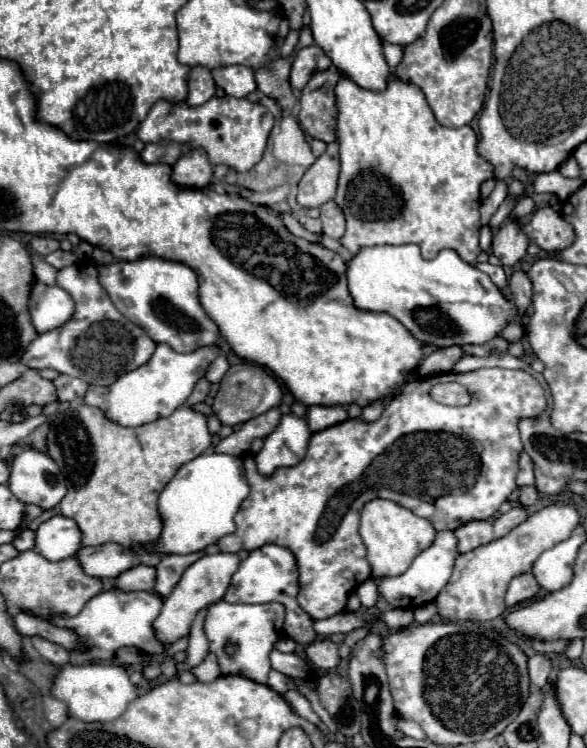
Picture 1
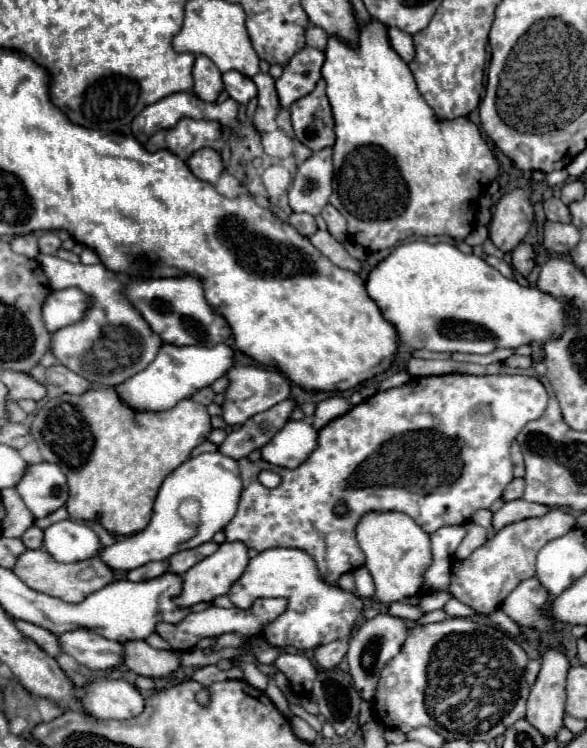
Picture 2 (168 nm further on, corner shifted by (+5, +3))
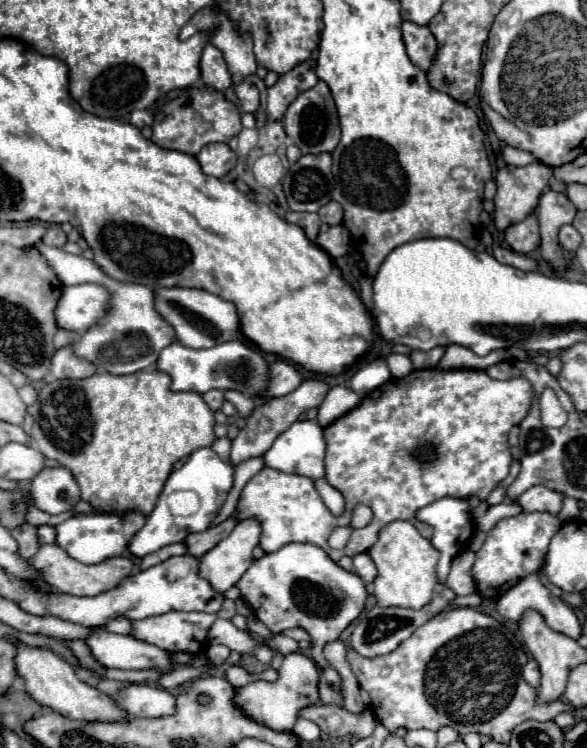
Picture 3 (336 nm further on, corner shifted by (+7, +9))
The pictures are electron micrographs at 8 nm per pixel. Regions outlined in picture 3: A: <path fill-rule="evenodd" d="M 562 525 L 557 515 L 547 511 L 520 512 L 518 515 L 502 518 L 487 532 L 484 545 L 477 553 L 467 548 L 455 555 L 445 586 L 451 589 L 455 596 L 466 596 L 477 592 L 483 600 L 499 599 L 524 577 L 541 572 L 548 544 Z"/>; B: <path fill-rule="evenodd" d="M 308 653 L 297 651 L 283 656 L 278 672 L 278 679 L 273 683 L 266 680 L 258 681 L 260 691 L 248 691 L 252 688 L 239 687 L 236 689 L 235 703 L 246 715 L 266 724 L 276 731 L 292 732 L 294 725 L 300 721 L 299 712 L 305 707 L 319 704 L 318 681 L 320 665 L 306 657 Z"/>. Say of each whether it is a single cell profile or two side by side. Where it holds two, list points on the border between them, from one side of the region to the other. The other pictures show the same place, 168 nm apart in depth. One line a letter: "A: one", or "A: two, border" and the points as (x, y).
A: two, border (475, 553), (470, 574), (476, 591)
B: one

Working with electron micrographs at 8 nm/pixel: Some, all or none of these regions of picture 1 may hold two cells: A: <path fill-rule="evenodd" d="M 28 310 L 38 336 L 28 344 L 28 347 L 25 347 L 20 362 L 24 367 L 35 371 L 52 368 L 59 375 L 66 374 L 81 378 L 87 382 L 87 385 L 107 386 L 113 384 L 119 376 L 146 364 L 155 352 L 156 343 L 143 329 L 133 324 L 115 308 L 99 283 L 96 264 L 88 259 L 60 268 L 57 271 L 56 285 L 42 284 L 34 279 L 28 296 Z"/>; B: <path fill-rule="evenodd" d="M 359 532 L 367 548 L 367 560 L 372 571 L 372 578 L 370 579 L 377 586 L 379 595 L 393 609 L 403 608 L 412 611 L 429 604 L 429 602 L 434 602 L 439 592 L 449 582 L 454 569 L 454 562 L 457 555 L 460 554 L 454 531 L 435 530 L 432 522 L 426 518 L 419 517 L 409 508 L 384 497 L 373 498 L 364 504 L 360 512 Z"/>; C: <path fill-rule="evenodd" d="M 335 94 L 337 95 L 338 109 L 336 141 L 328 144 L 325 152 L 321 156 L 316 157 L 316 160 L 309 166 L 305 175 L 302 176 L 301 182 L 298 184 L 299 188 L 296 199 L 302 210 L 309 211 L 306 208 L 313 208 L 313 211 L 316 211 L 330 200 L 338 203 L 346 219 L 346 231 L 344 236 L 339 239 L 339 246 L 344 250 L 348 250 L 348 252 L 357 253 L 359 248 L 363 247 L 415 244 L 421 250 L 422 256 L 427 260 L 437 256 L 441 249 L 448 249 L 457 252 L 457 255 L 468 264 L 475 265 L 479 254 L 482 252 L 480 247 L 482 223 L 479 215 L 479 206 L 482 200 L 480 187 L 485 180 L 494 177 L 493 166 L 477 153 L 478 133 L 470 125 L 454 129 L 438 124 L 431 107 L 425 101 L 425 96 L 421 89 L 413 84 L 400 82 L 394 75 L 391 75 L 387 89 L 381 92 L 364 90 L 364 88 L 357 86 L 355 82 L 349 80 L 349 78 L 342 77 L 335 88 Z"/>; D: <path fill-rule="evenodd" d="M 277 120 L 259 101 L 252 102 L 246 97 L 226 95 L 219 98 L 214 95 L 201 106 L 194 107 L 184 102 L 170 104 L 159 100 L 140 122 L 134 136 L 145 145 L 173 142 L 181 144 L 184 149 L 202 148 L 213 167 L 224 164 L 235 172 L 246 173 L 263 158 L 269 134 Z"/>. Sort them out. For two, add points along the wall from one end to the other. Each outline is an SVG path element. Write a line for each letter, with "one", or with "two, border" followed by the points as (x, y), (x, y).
A: two, border (55, 285), (62, 287), (70, 295), (74, 311), (63, 323), (38, 334)
B: two, border (437, 530), (428, 546), (410, 562), (404, 571), (393, 576), (372, 578)
C: two, border (337, 140), (339, 146), (339, 174), (334, 199)
D: one

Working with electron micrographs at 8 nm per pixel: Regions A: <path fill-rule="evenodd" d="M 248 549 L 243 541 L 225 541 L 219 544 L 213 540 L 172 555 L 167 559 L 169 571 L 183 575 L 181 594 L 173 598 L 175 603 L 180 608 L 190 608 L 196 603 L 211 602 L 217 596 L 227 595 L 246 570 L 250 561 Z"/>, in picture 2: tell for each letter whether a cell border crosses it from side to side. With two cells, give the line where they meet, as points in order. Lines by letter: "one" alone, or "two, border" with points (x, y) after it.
A: two, border (219, 544), (211, 554), (196, 562), (182, 574)

